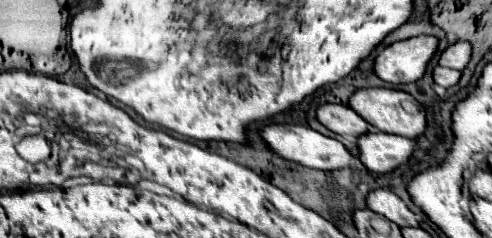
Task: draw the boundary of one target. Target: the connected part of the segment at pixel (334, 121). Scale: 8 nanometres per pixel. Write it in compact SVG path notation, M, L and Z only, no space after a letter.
M318 104L316 120L340 136L360 136L368 132L368 124L360 120L360 116L350 106L344 104Z

